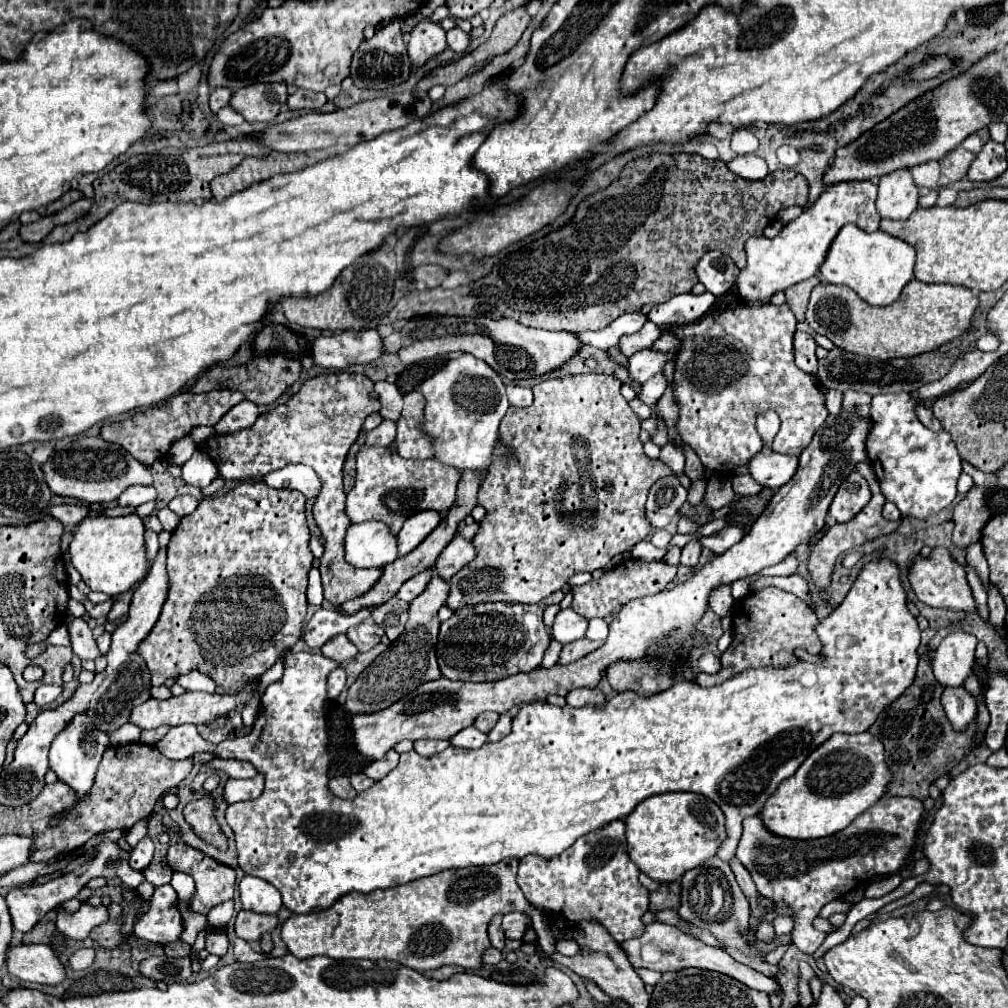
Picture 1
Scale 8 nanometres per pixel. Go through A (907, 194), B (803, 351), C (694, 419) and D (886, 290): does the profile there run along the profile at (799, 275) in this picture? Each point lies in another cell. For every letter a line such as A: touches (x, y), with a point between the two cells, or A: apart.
A: touches (875, 203)
B: apart
C: touches (754, 303)
D: touches (836, 236)

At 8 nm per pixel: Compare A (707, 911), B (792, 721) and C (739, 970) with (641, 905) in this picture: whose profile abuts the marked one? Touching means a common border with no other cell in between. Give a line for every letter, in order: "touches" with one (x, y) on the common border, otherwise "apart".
A: apart
B: touches (573, 843)
C: touches (634, 937)

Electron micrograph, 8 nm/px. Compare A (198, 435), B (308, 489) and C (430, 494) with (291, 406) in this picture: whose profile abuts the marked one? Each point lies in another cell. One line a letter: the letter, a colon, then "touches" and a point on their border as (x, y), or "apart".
A: touches (206, 438)
B: touches (300, 463)
C: touches (345, 509)

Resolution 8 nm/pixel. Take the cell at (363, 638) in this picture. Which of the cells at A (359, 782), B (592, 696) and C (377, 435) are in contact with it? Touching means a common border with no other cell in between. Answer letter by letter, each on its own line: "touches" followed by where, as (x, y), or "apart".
A: apart
B: apart
C: apart

